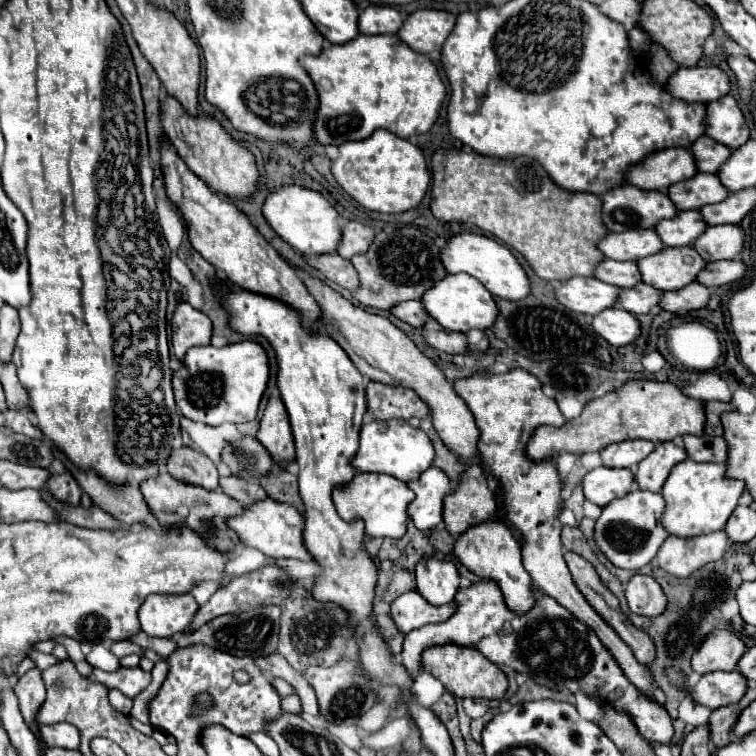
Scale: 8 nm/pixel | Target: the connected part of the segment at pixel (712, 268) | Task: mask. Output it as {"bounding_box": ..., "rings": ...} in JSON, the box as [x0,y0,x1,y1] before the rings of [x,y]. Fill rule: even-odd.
{"bounding_box":[698,260,744,288],"rings":[[[718,260],[708,264],[700,274],[698,274],[698,284],[706,286],[706,288],[718,288],[722,284],[734,282],[744,274],[744,264],[742,262],[734,262],[734,260]]]}

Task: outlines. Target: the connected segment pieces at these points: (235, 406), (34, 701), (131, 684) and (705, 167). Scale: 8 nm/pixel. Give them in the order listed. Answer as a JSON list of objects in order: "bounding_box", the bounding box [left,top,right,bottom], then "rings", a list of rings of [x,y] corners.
[{"bounding_box":[172,340,270,426],"rings":[[[252,340],[228,344],[224,348],[198,346],[190,348],[182,360],[182,368],[174,372],[172,386],[180,412],[210,426],[224,422],[250,422],[258,414],[262,394],[268,386],[270,364],[266,350]]]},{"bounding_box":[14,668,46,738],"rings":[[[38,668],[28,670],[22,678],[18,678],[14,686],[14,694],[18,696],[20,712],[28,724],[28,728],[36,734],[38,738],[38,724],[36,724],[36,714],[46,700],[46,688],[42,682],[42,672]]]},{"bounding_box":[92,668,150,698],"rings":[[[94,668],[92,678],[106,688],[120,690],[124,696],[134,698],[138,692],[142,692],[150,684],[150,674],[144,672],[142,668],[118,668],[116,672],[104,672]]]},{"bounding_box":[690,136,732,172],"rings":[[[702,136],[698,138],[692,146],[690,152],[694,154],[696,162],[698,162],[698,172],[716,172],[720,168],[722,162],[726,162],[726,158],[732,154],[730,148]]]}]

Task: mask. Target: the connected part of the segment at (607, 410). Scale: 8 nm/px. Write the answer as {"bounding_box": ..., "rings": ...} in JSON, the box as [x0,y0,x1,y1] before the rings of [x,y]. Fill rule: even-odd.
{"bounding_box":[526,380,706,460],"rings":[[[628,380],[620,388],[608,392],[606,396],[594,398],[584,412],[568,420],[562,428],[540,426],[530,438],[526,450],[532,460],[552,458],[560,452],[598,452],[608,444],[627,439],[646,439],[658,444],[674,440],[676,436],[702,436],[706,424],[704,402],[686,396],[676,384],[670,382],[650,382],[650,380]]]}

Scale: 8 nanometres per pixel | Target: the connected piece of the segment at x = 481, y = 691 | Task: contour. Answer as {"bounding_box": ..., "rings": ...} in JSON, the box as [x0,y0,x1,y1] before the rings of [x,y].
{"bounding_box":[422,644,508,700],"rings":[[[456,644],[430,646],[422,652],[422,670],[438,678],[444,684],[444,688],[456,698],[500,700],[504,698],[506,688],[508,688],[506,674],[486,656],[482,656],[476,648],[466,648],[466,646],[456,646]]]}

